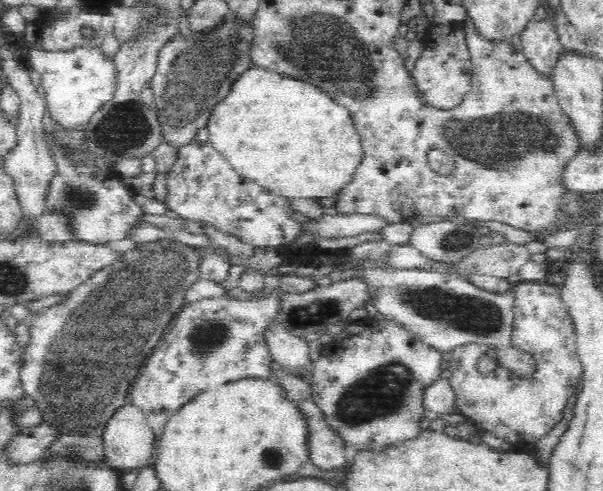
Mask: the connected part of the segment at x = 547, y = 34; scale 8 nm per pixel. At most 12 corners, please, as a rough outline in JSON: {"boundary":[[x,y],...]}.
{"boundary":[[554,22],[519,35],[528,61],[550,77],[564,51]]}

